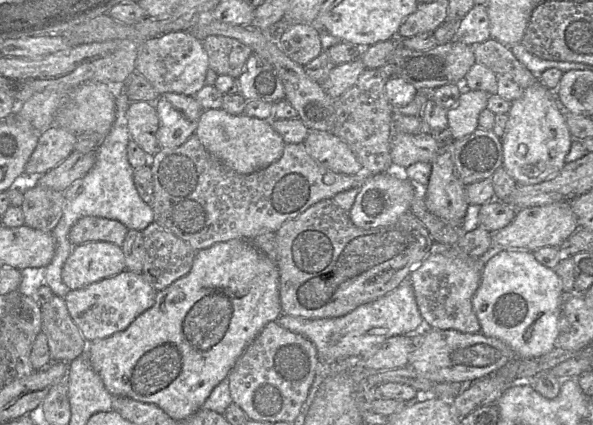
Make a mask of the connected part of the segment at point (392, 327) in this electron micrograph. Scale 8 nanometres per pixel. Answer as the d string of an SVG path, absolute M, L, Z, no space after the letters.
M409 278L392 292L373 302L361 305L344 316L335 318L307 319L303 317L281 315L275 322L283 328L310 340L317 350L317 357L320 364L338 364L340 362L344 362L349 357L361 358L367 352L371 351L373 347L378 346L390 337L398 335L416 335L423 330L423 328L431 328L425 326L426 322L420 314L414 289Z

